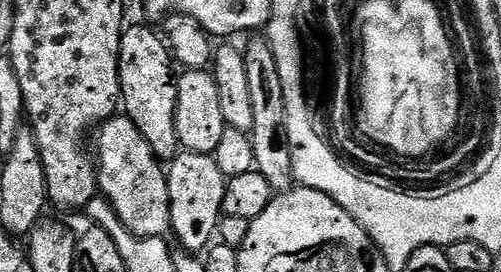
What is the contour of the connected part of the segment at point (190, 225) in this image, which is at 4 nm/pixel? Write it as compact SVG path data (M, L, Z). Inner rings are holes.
M180 153L170 163L166 171L167 187L169 188L169 204L171 205L171 229L174 237L179 237L178 245L188 252L203 252L212 245L219 229L219 220L224 217L223 201L228 179L218 168L217 160L209 154Z

